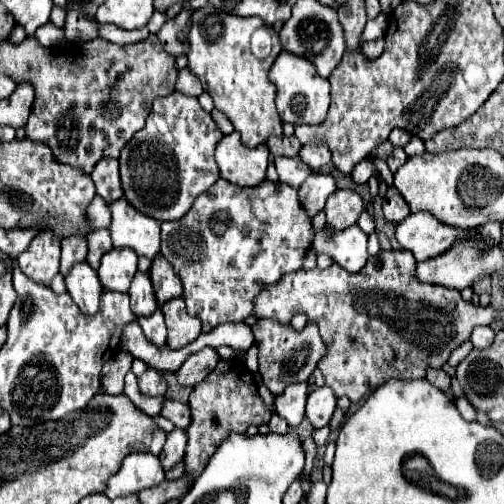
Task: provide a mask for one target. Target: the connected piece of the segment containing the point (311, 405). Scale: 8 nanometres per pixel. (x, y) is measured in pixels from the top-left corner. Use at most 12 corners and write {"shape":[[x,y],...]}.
{"shape":[[329,386],[315,388],[307,398],[313,428],[327,426],[337,396]]}

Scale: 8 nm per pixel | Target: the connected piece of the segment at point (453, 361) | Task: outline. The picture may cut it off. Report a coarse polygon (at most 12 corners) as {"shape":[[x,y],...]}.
{"shape":[[469,340],[449,356],[447,364],[457,366],[473,348]]}

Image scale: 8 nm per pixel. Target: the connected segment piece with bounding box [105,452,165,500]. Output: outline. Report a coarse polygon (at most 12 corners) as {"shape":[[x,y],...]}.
{"shape":[[149,452],[127,456],[107,480],[113,500],[161,482],[165,470]]}

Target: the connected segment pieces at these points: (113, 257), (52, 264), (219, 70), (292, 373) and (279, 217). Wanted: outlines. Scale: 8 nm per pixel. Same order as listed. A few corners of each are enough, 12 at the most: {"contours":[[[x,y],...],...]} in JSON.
{"contours":[[[111,248],[97,270],[107,290],[127,292],[137,272],[131,248]],[[51,228],[35,234],[17,262],[43,284],[59,274],[61,238]],[[191,10],[187,68],[249,148],[283,134],[251,34],[261,18]],[[263,318],[251,326],[261,378],[275,396],[307,382],[327,344]],[[219,178],[161,254],[203,324],[251,316],[259,282],[301,270],[297,190]]]}

